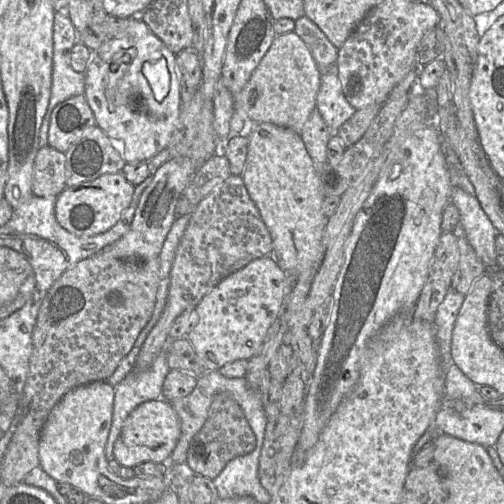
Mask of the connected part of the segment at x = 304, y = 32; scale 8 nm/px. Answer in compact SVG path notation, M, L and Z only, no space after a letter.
M302 16L295 20L295 28L293 32L296 33L309 48L311 55L314 58L320 71L321 80L321 75L327 73L336 65L338 57L337 47L330 42L323 31L307 16Z

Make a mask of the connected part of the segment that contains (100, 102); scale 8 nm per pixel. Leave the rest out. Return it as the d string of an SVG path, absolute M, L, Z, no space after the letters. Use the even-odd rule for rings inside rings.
M139 16L130 18L132 20L124 33L110 38L98 49L91 51L91 57L84 72L84 96L95 116L96 126L107 134L126 163L146 161L161 150L167 149L181 108L180 88L175 64L176 54L152 33ZM131 47L136 49L136 56L129 64L121 63L119 68L112 72L110 64L121 59L120 56L113 57L114 54Z

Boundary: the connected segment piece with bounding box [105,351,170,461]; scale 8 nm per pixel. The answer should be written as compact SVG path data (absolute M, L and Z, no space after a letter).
M165 351L146 369L133 368L115 386L112 422L105 447L107 461L114 458L113 448L127 417L140 404L162 397L162 386L170 371Z

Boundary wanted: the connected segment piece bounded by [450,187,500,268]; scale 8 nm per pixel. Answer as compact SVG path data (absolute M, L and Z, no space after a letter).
M453 187L451 192L450 203L454 204L460 213L460 225L463 227L469 244L475 250L477 256L486 265L486 267L500 268L497 264L497 256L495 250L495 237L497 229L482 209L481 204L475 195L470 195L459 187Z

